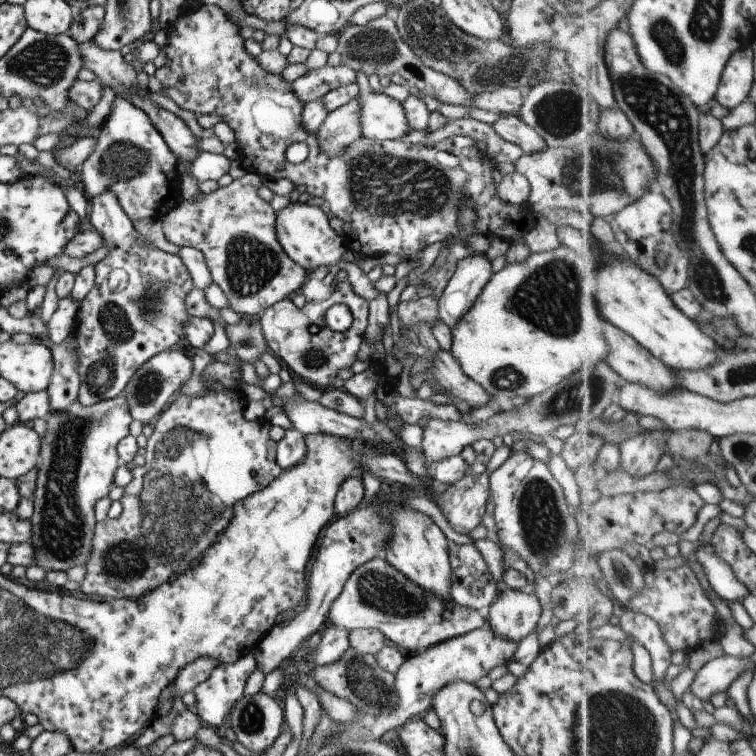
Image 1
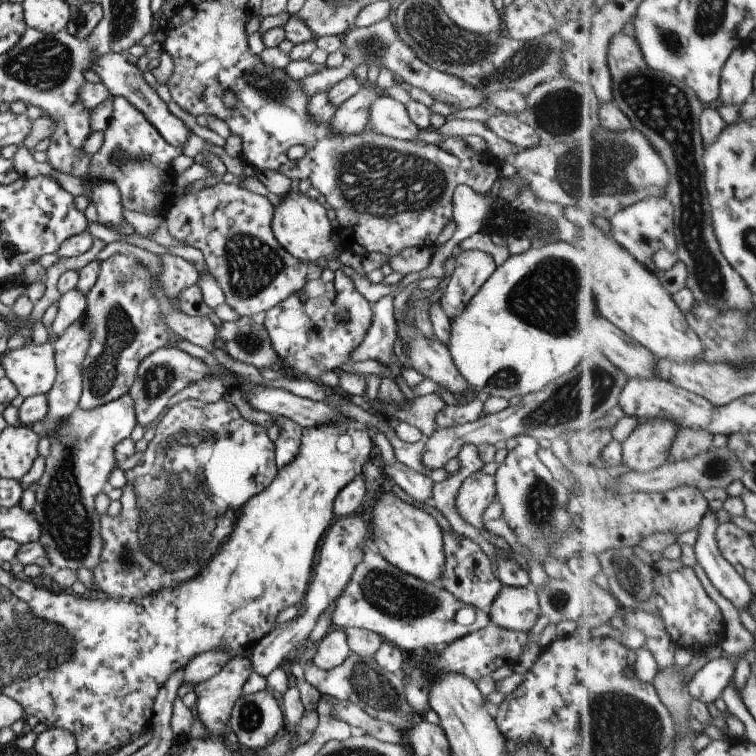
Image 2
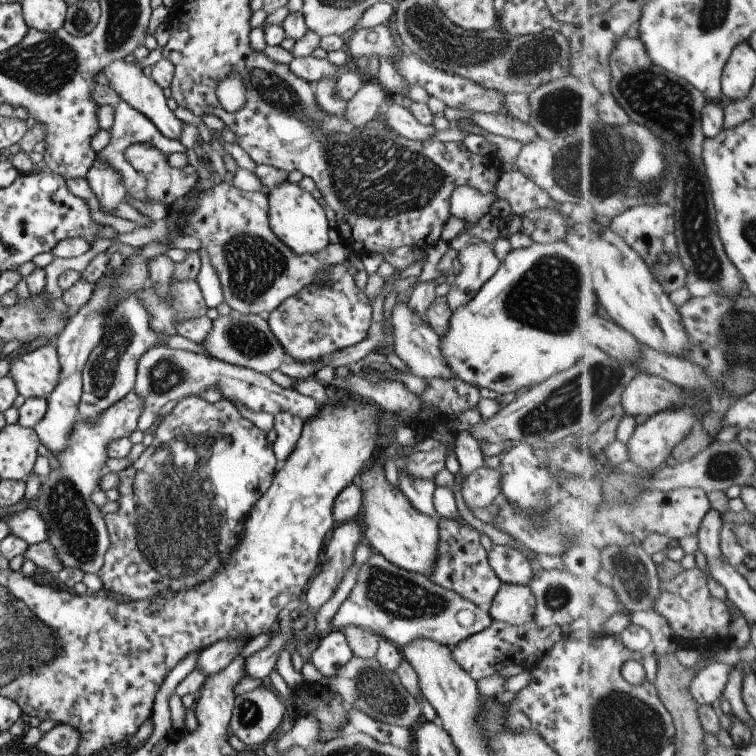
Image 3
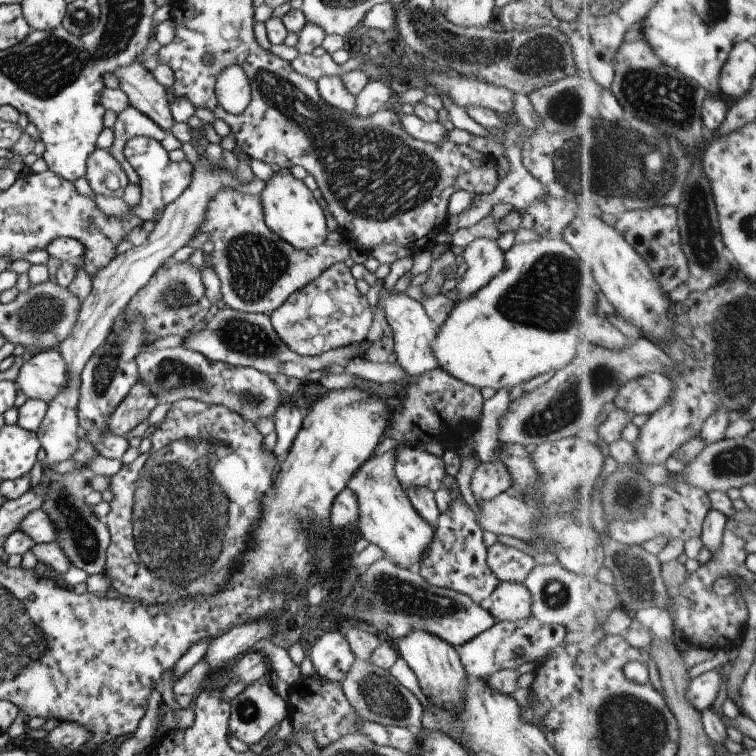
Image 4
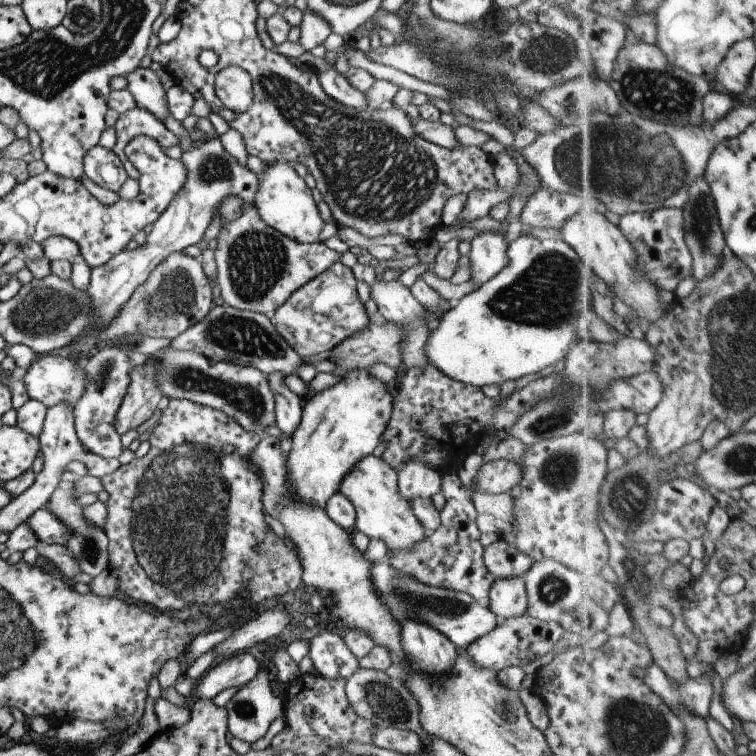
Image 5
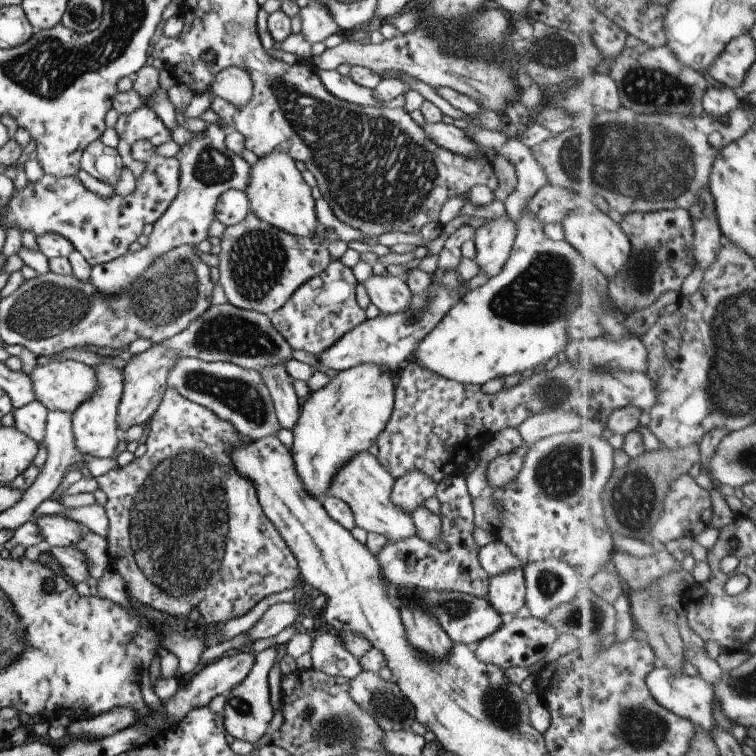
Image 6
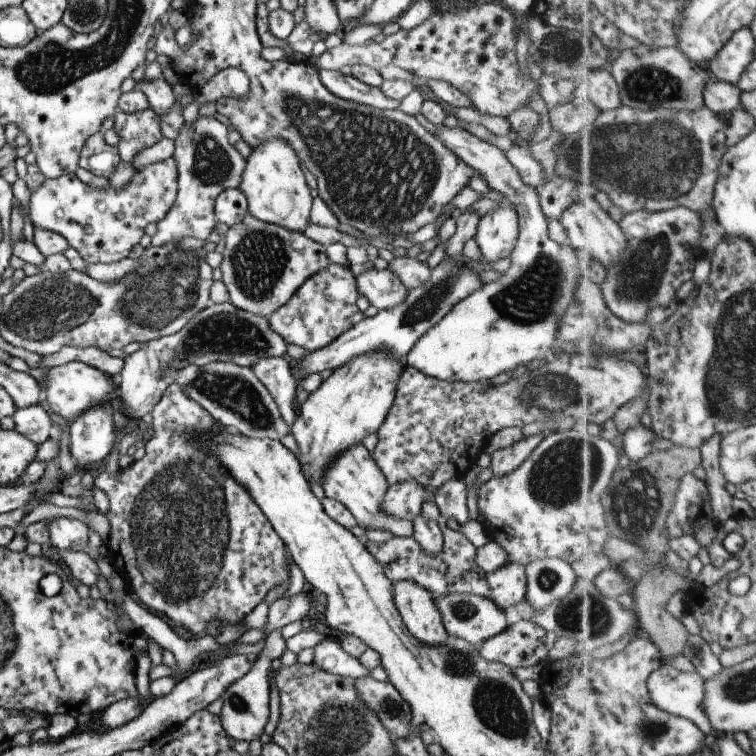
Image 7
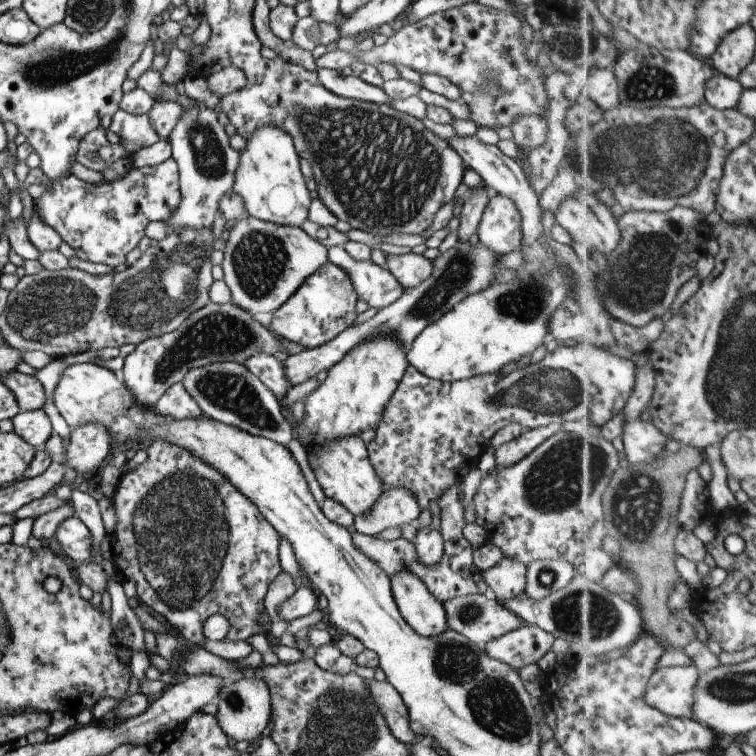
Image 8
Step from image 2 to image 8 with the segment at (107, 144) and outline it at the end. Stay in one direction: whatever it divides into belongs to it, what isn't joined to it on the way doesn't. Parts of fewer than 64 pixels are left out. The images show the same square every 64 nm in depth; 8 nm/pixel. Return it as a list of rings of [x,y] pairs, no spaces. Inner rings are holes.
[[[120,108],[113,114],[108,130],[120,136],[119,143],[124,146],[127,160],[131,154],[160,140],[147,114],[128,114]]]

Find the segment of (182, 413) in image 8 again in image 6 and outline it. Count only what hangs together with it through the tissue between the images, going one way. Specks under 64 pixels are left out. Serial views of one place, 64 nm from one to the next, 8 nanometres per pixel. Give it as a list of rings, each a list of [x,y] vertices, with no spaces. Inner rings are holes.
[[[166,388],[165,394],[158,410],[154,412],[150,420],[150,433],[146,441],[146,453],[142,457],[134,457],[134,459],[126,466],[114,468],[102,476],[98,476],[96,482],[108,498],[105,506],[106,515],[108,517],[109,528],[107,536],[107,551],[109,557],[109,567],[122,576],[125,581],[127,591],[131,597],[138,602],[147,604],[150,608],[169,614],[177,619],[186,619],[190,621],[190,613],[198,610],[202,613],[199,617],[196,628],[204,630],[214,630],[229,620],[244,616],[249,610],[252,610],[258,602],[267,596],[282,592],[283,590],[296,588],[298,580],[300,580],[300,570],[294,554],[290,552],[290,548],[282,536],[278,534],[276,527],[270,519],[264,514],[258,498],[256,498],[256,488],[254,482],[246,480],[244,476],[240,476],[230,460],[230,452],[236,446],[246,446],[253,442],[251,438],[242,436],[235,426],[230,422],[220,420],[218,416],[214,416],[214,412],[210,412],[208,408],[194,403],[183,396],[180,396],[174,388]]]

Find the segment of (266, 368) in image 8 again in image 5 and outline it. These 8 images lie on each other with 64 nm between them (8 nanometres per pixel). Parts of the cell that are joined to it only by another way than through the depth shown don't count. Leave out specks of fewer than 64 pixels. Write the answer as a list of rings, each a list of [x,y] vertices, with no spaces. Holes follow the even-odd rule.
[[[272,372],[266,375],[268,384],[274,392],[275,426],[284,434],[284,438],[291,438],[295,428],[300,424],[302,414],[301,397],[288,388],[286,376],[282,372]]]

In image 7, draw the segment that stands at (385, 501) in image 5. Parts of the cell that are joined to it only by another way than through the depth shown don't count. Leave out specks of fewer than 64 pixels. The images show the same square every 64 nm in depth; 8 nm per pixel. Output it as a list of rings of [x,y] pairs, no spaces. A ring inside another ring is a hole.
[[[354,444],[346,452],[342,452],[330,468],[324,472],[324,476],[319,480],[324,488],[325,496],[341,502],[348,508],[358,521],[358,526],[364,530],[386,529],[394,537],[412,537],[414,526],[409,520],[398,520],[382,510],[382,500],[391,484],[388,484],[384,472],[374,460],[368,450],[360,444]]]

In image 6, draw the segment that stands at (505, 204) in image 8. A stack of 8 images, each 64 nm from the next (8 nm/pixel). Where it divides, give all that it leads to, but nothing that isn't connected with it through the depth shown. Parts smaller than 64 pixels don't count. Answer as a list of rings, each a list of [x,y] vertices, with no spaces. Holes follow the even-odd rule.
[[[508,212],[500,217],[487,220],[476,229],[475,261],[480,268],[480,274],[493,277],[502,270],[510,256],[516,233],[517,223],[510,220]]]

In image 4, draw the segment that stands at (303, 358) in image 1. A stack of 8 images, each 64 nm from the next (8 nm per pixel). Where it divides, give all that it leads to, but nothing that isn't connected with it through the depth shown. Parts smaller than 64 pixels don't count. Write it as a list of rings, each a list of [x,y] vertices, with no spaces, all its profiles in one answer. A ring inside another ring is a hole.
[[[345,262],[333,264],[316,280],[293,292],[282,306],[270,314],[276,334],[290,350],[303,357],[315,357],[331,349],[367,341],[373,308],[356,287],[350,269]]]

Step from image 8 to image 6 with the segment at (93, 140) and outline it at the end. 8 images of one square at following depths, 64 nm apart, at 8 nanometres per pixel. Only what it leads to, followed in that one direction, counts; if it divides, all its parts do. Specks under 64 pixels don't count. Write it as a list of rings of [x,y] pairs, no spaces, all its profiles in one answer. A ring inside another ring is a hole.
[[[100,138],[86,146],[80,159],[80,166],[90,176],[104,184],[110,184],[113,188],[116,188],[118,176],[122,174],[122,168],[125,167],[117,149],[106,146]]]

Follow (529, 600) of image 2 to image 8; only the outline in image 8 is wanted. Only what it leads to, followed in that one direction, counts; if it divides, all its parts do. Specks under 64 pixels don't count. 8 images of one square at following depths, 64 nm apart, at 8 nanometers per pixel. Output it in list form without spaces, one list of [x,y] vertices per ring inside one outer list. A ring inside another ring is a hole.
[[[502,556],[502,560],[487,571],[482,571],[486,584],[494,590],[496,600],[500,603],[506,598],[516,598],[525,592],[526,565]]]

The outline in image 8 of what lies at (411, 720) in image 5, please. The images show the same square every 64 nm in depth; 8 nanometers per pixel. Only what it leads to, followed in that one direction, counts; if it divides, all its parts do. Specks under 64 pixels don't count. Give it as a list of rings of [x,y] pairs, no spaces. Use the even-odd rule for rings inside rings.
[[[367,679],[366,686],[372,694],[374,704],[386,718],[388,728],[405,745],[413,745],[418,737],[411,728],[408,708],[404,704],[400,693],[388,681],[377,681],[376,679]]]

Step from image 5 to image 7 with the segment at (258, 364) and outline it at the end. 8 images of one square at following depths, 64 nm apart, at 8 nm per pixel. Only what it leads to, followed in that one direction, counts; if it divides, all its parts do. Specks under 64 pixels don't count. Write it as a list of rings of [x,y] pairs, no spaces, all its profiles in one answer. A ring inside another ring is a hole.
[[[230,302],[214,303],[190,318],[180,332],[142,343],[136,352],[125,356],[118,377],[119,406],[129,419],[128,425],[145,424],[166,388],[176,380],[176,374],[188,364],[202,366],[224,361],[250,367],[262,358],[284,356],[286,348],[288,346],[284,338],[276,334],[270,328],[269,321],[261,318],[261,315],[236,308]]]

